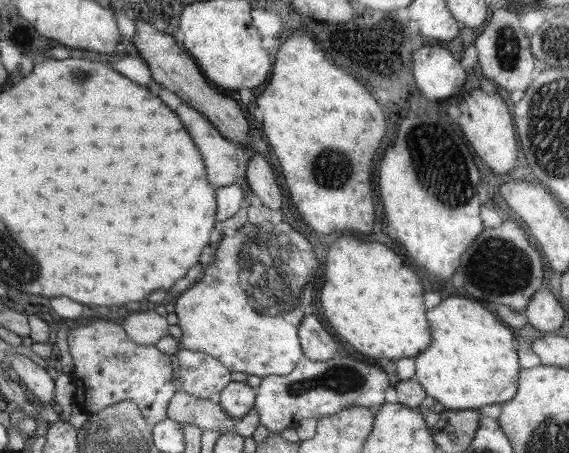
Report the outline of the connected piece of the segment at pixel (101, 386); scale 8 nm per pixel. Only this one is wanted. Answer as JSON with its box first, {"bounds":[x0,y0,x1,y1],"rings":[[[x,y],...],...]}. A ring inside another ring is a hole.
{"bounds":[67,322,174,424],"rings":[[[92,322],[68,331],[67,342],[74,363],[75,404],[88,414],[124,400],[132,400],[150,424],[169,418],[169,402],[174,395],[172,362],[155,345],[139,345],[129,338],[123,326],[112,322]]]}

